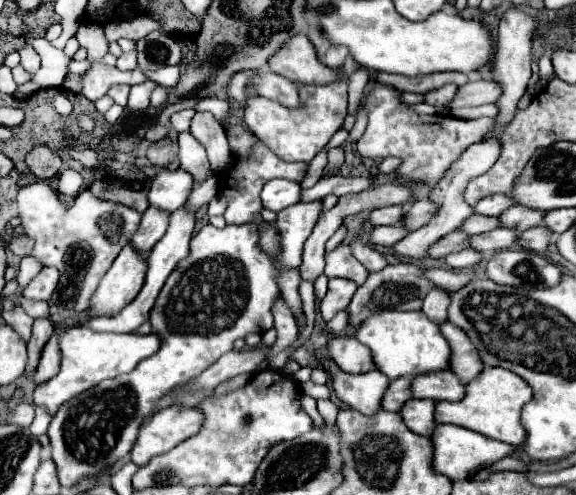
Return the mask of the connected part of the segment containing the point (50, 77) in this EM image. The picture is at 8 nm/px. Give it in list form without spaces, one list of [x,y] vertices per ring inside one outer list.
[[[26,37],[27,44],[34,46],[38,54],[42,56],[42,66],[34,74],[34,82],[40,84],[42,88],[58,88],[68,74],[68,66],[72,62],[70,56],[66,56],[62,50],[54,48],[46,38]]]

